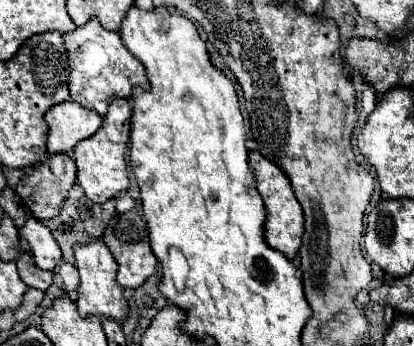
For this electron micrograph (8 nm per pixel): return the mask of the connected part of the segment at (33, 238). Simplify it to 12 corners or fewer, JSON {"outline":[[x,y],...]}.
{"outline":[[27,215],[19,237],[29,243],[37,267],[49,271],[61,249],[43,221]]}

